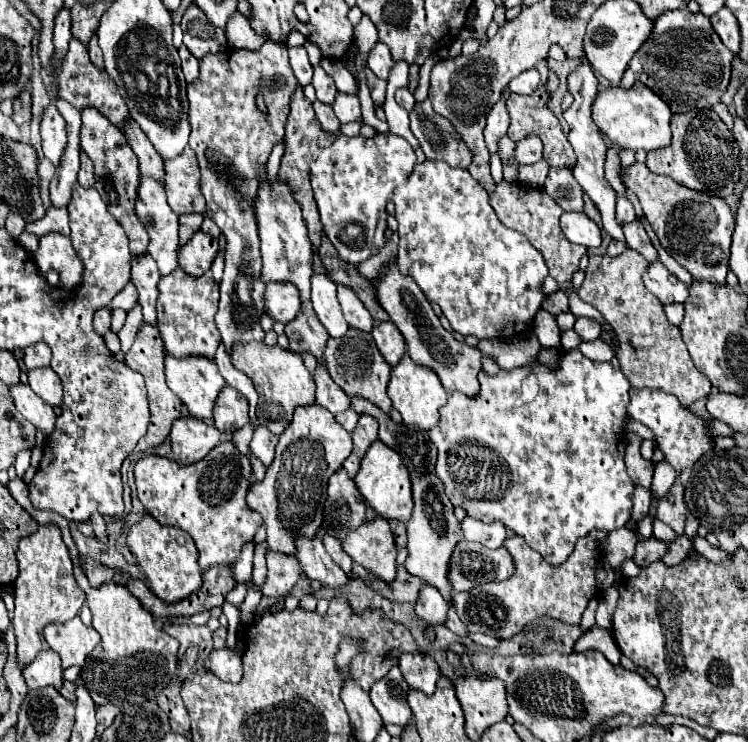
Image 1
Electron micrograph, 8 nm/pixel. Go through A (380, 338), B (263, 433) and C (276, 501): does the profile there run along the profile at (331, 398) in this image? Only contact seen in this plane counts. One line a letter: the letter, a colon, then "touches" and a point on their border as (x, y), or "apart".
A: apart
B: apart
C: touches (325, 408)

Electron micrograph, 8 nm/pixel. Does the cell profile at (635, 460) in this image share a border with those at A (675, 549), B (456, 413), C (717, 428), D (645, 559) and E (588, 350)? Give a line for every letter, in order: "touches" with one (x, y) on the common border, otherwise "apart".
A: apart
B: touches (624, 462)
C: apart
D: apart
E: apart

